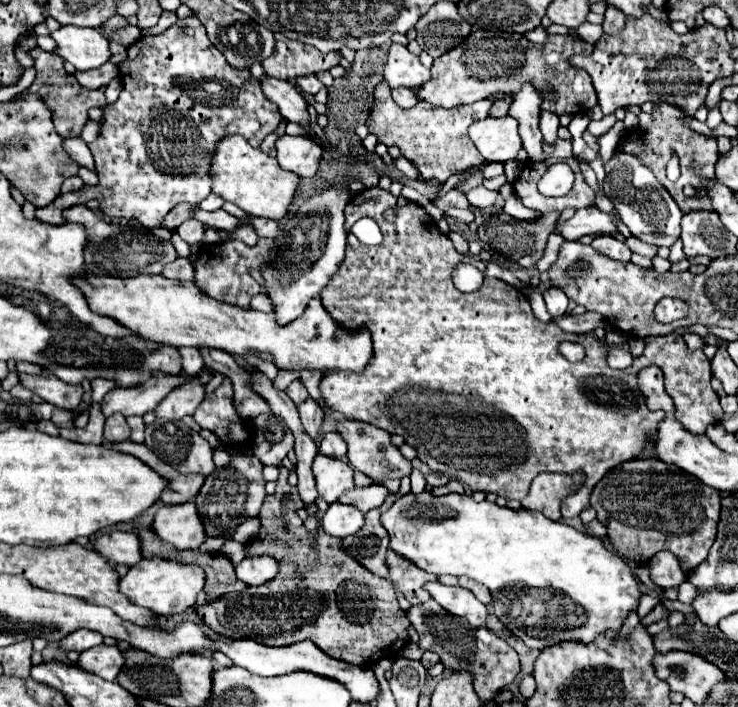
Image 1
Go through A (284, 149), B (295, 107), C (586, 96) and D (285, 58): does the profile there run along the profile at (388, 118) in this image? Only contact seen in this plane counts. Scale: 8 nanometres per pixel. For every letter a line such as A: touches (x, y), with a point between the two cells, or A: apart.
A: apart
B: apart
C: touches (457, 106)
D: apart

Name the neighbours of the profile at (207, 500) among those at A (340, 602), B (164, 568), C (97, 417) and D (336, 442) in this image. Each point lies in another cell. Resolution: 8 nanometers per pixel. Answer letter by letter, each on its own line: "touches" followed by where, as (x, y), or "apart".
A: touches (262, 505)
B: apart
C: apart
D: apart

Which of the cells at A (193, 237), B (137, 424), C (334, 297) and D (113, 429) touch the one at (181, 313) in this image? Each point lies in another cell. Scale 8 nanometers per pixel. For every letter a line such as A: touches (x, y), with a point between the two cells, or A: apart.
A: apart
B: apart
C: touches (349, 327)
D: apart

